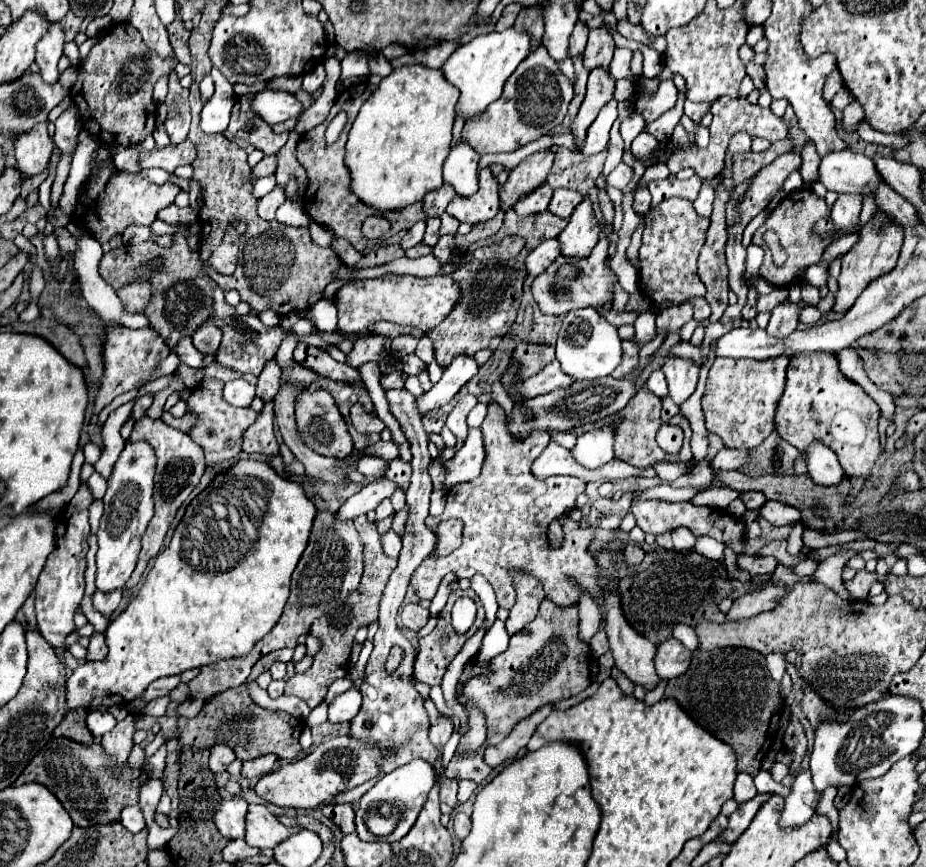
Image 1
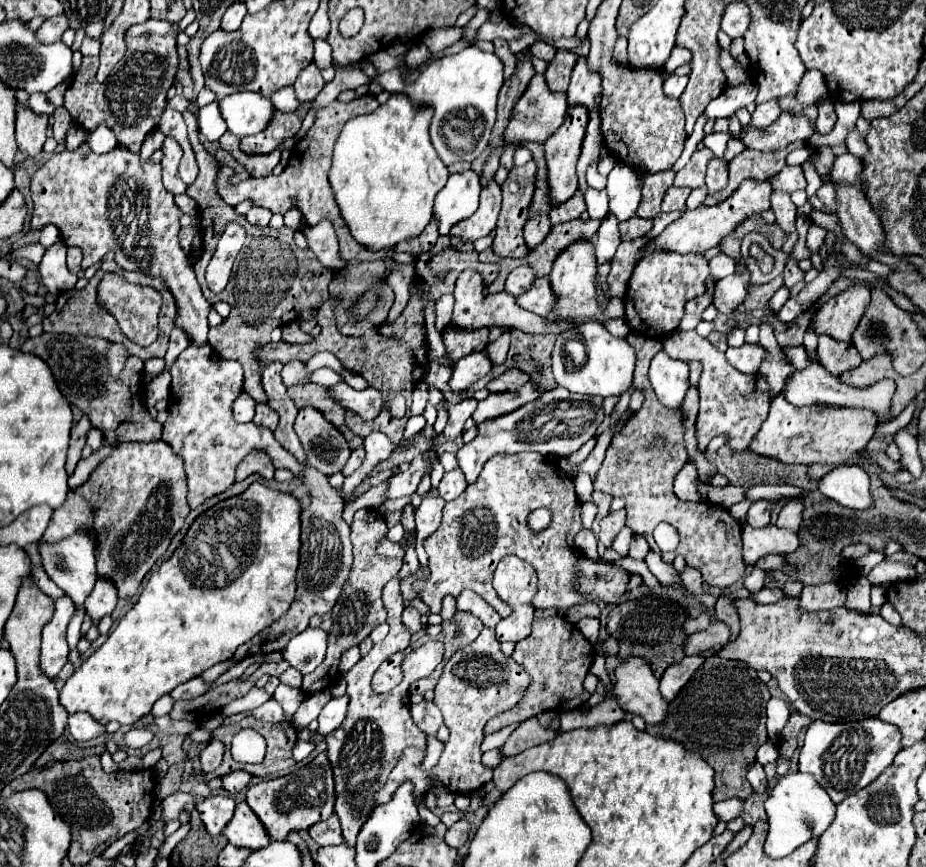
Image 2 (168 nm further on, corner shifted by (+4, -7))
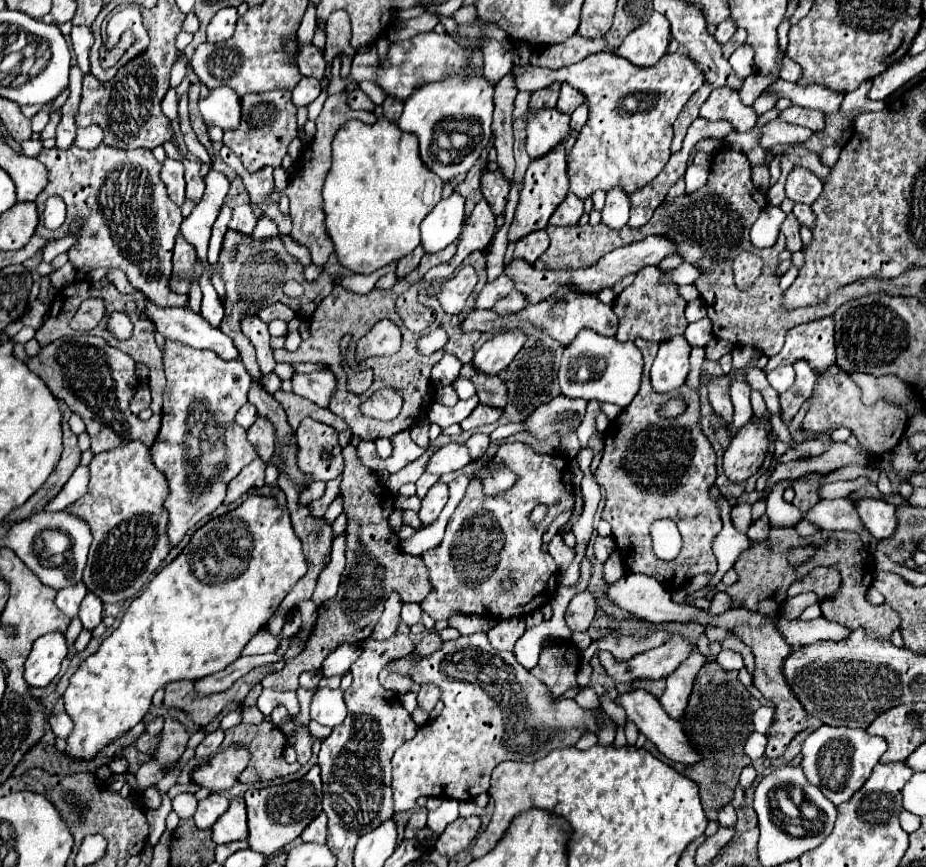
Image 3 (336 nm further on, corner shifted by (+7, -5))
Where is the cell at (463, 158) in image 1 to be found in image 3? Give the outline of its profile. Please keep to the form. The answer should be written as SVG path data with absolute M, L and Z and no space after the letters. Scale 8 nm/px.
M453 191L447 199L441 199L429 217L421 223L421 243L425 251L435 253L457 241L465 221L465 197Z

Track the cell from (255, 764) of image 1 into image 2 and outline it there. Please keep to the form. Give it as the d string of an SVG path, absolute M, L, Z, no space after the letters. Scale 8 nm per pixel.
M232 771L228 775L222 775L222 789L228 793L240 793L248 783L252 781L252 775L246 771Z

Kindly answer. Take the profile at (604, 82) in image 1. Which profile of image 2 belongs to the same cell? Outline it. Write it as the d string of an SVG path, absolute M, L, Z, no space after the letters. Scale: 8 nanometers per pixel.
M572 107L572 109L568 109L566 121L556 131L556 135L552 135L548 139L548 143L544 143L544 157L546 157L546 165L548 165L548 187L550 187L548 197L550 197L552 207L570 199L578 189L576 161L578 161L578 155L580 155L580 145L582 145L582 139L584 139L586 123L588 123L588 111L584 107Z

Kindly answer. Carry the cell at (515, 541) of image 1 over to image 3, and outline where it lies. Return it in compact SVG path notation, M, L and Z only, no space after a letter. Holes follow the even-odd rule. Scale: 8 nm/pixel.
M503 443L491 459L489 469L495 471L501 465L517 475L515 485L495 497L487 497L481 477L475 477L451 515L441 545L421 555L429 569L431 583L431 591L421 601L421 607L435 621L445 621L453 611L477 613L495 621L513 615L529 615L537 607L547 605L557 591L557 565L541 547L543 533L555 517L573 509L569 463L563 455L535 453L525 443ZM539 503L545 503L551 515L547 515L541 525L531 527L527 515ZM505 573L513 573L515 579L515 587L509 593L499 587Z

